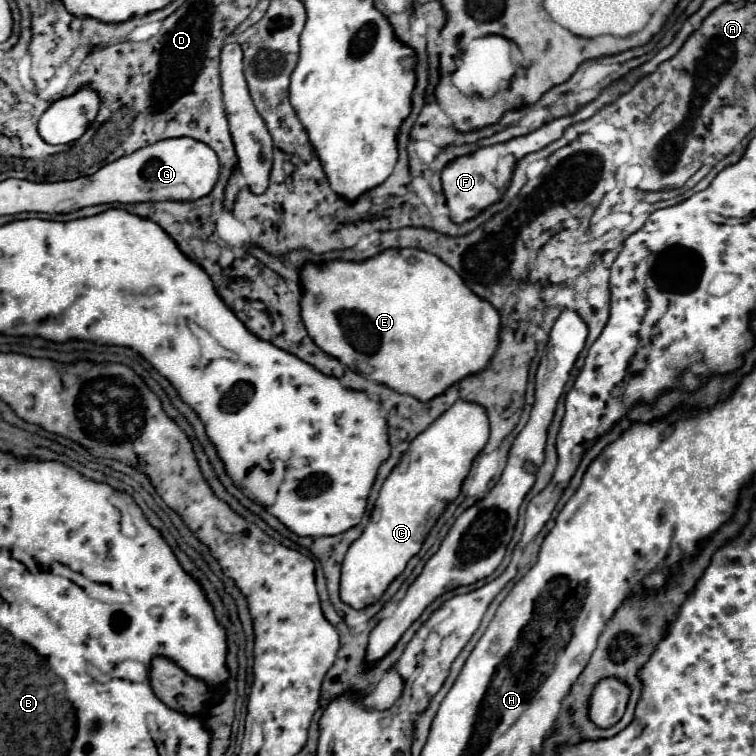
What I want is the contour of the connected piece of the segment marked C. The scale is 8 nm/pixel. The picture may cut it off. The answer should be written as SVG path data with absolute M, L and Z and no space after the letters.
M458 400L412 440L408 452L404 452L400 464L396 464L380 490L372 524L366 526L362 536L354 540L346 552L340 582L340 598L344 604L360 610L380 600L388 584L406 568L408 560L420 552L424 538L446 504L458 496L472 460L486 446L488 426L488 414L480 404Z

